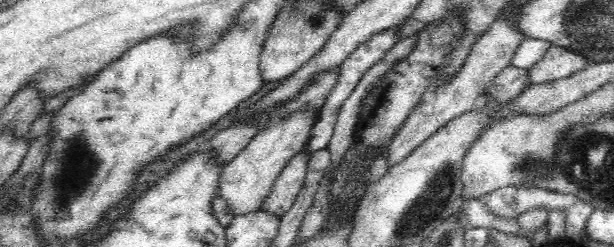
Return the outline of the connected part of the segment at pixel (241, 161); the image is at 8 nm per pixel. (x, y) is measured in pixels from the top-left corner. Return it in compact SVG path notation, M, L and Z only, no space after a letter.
M310 110L293 111L283 120L260 130L230 163L224 165L218 195L226 200L235 216L251 214L259 209L288 159L305 147L318 119L318 113Z

